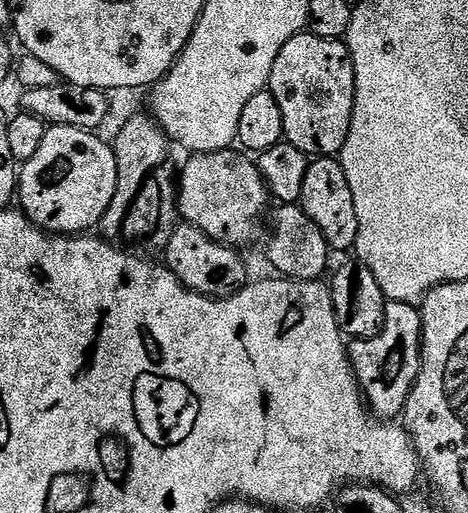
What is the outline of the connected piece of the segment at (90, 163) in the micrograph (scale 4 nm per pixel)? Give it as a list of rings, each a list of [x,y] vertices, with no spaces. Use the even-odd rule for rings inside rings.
[[[52,125],[45,130],[38,153],[34,153],[34,157],[23,163],[18,171],[18,207],[31,223],[53,235],[73,236],[99,228],[106,209],[110,209],[110,200],[118,185],[118,165],[111,146],[103,143],[98,136],[77,127]]]

